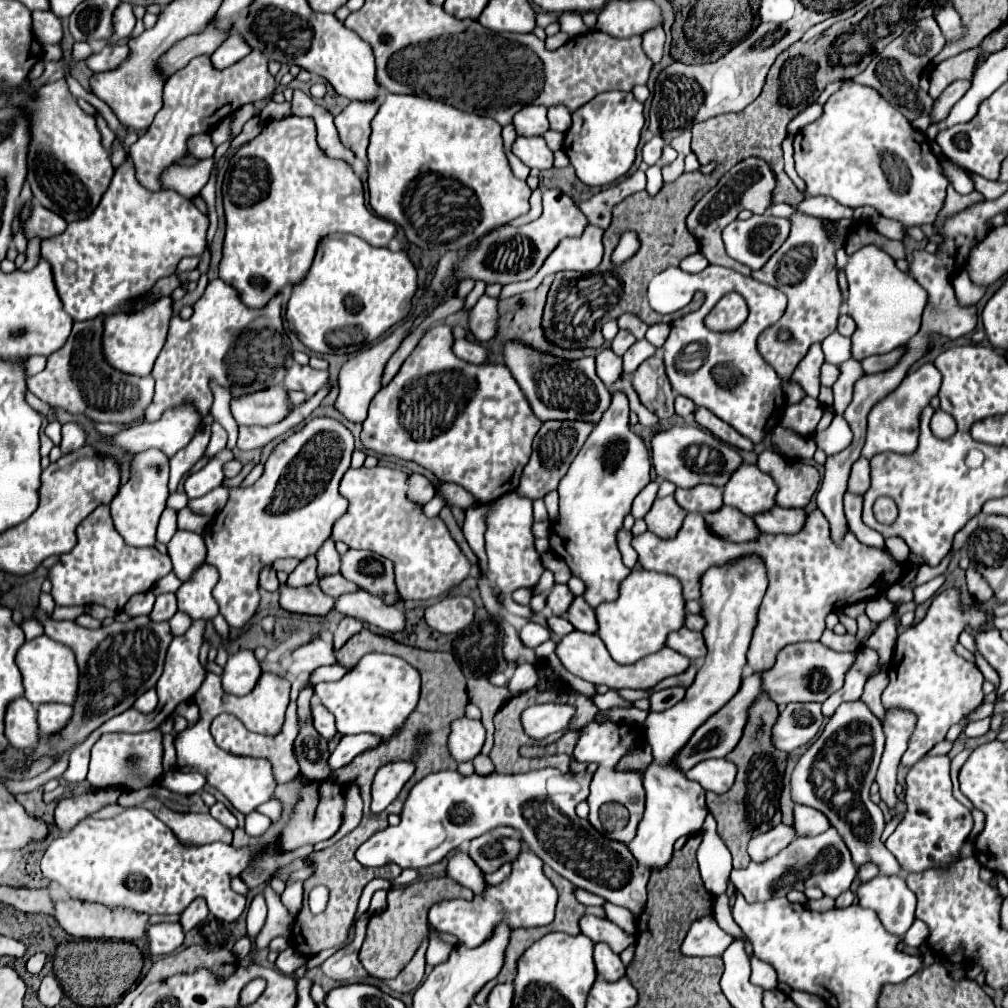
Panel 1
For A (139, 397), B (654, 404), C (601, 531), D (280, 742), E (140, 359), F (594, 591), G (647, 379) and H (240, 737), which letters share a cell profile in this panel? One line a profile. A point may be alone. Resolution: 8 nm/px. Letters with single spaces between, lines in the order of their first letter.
A
B G
C F
D H
E

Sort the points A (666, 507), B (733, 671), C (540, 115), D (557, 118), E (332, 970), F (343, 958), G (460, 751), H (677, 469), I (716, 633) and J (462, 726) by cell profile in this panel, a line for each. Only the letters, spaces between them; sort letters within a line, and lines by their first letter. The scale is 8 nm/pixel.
A
B I
C
D
E F
G J
H

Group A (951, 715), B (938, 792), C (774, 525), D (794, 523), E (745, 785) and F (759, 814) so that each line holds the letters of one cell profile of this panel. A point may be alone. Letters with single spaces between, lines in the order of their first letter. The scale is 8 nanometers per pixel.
A
B
C D
E F

